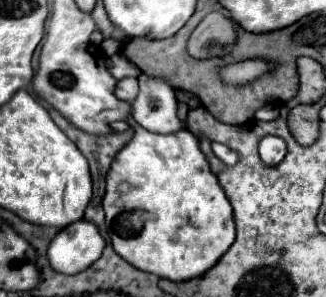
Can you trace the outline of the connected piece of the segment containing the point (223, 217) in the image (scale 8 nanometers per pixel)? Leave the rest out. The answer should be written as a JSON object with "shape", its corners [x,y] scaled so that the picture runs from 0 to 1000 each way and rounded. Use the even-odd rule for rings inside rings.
{"shape":[[[396,384],[387,407],[365,407],[340,414],[340,431],[350,441],[374,444],[399,431],[411,434],[411,455],[402,468],[402,481],[390,495],[377,495],[377,508],[365,508],[365,529],[353,529],[334,582],[328,582],[328,650],[316,663],[316,704],[322,704],[322,731],[328,731],[328,785],[334,785],[334,805],[347,818],[347,838],[383,872],[396,879],[414,906],[433,906],[445,919],[475,919],[500,939],[518,939],[518,946],[580,946],[580,939],[604,939],[617,933],[623,919],[635,919],[635,906],[653,906],[666,886],[672,886],[672,865],[684,865],[684,852],[696,852],[696,838],[715,825],[721,811],[721,751],[715,751],[715,704],[709,704],[709,684],[696,677],[666,596],[647,582],[641,569],[641,549],[629,542],[629,522],[617,515],[610,502],[610,461],[574,434],[549,441],[549,448],[525,448],[525,455],[488,455],[488,448],[463,448],[463,441],[445,441],[439,428],[411,407],[402,384]],[[402,724],[426,724],[433,751],[420,764],[402,764]]]}

